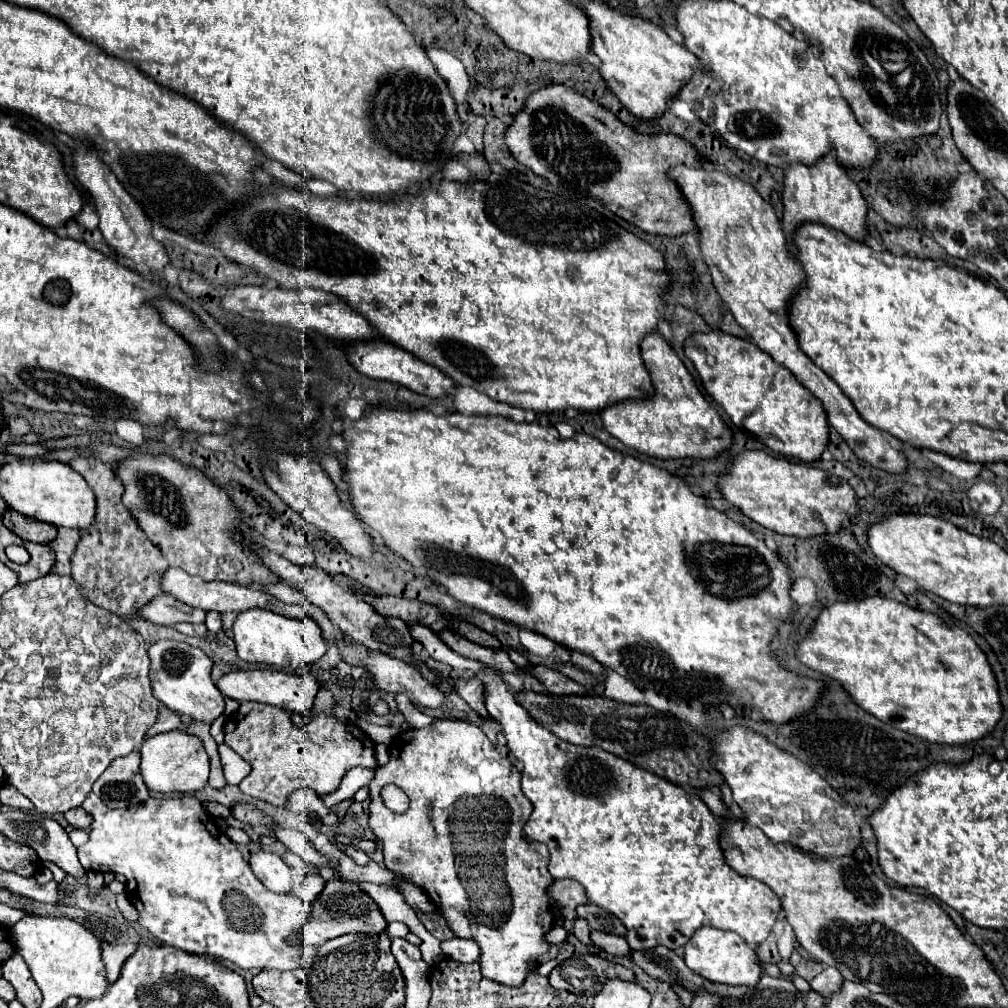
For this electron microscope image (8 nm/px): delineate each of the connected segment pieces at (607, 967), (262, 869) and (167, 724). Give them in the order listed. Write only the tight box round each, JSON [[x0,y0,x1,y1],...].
[[549,954,635,996],[249,850,293,894],[147,704,181,736]]

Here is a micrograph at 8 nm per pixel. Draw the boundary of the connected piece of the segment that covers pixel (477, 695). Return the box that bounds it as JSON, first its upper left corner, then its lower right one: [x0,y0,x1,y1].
[459,680,487,718]

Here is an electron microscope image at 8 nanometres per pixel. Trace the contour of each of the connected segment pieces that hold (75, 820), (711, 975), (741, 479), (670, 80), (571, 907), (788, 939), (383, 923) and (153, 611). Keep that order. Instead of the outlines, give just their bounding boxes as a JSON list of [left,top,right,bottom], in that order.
[[65,808,91,830],[685,926,763,988],[719,450,861,538],[579,2,703,122],[551,880,587,934],[777,924,795,960],[289,878,387,948],[139,594,205,626]]

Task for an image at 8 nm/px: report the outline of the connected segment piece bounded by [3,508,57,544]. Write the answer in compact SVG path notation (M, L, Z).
M7 508L7 512L3 514L3 524L15 532L19 538L29 540L29 542L37 542L37 544L47 544L57 536L57 528L39 520L31 520L11 508Z

